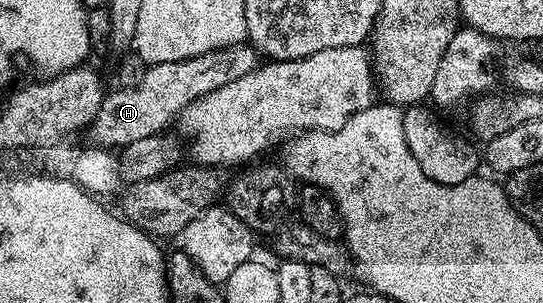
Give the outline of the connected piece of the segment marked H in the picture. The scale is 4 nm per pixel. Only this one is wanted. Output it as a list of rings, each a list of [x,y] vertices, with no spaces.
[[[250,44],[231,45],[228,49],[214,49],[205,55],[190,57],[184,61],[174,61],[173,63],[157,63],[156,65],[147,65],[143,71],[143,77],[136,85],[118,87],[104,96],[103,102],[99,105],[97,115],[91,118],[89,134],[91,133],[90,144],[95,147],[122,147],[137,143],[137,139],[153,137],[164,132],[167,124],[174,122],[189,103],[249,75],[257,67],[257,53]]]

